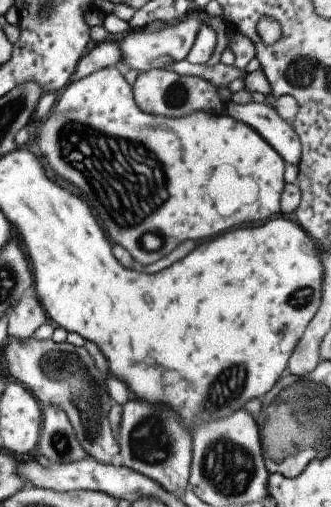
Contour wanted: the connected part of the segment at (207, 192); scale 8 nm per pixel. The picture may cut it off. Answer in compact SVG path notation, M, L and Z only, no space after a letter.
M110 67L110 69L104 69L104 71L98 71L94 73L92 77L86 77L78 83L70 83L66 89L64 89L64 95L58 97L54 109L50 111L50 117L48 121L42 125L40 129L40 135L38 135L38 147L40 147L40 153L44 155L44 159L48 161L50 169L70 181L72 185L76 185L94 205L94 209L100 213L100 219L104 221L110 237L124 245L132 255L134 259L138 259L138 263L142 267L148 267L148 265L154 265L158 263L164 255L172 253L180 243L188 241L188 239L194 239L194 241L202 241L202 239L208 239L208 237L214 237L218 233L224 233L228 231L232 225L240 225L240 223L258 223L258 221L266 221L270 219L272 215L280 213L280 195L284 191L284 159L276 153L276 149L272 149L272 145L268 145L268 141L264 137L258 137L260 133L256 133L252 127L244 125L242 121L236 121L232 119L228 113L226 115L214 115L214 113L206 113L206 111L200 111L200 113L192 113L188 117L182 117L182 119L172 119L172 117L160 117L160 115L152 115L144 109L140 109L138 101L136 101L136 93L134 93L134 87L124 79L124 71L122 69L116 69L116 67Z

